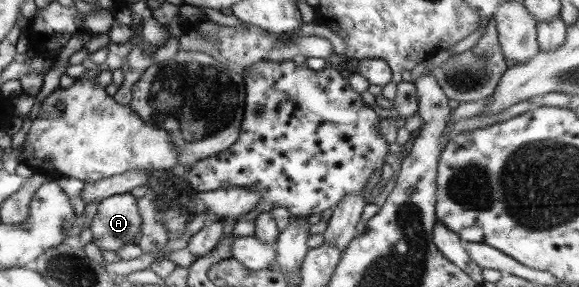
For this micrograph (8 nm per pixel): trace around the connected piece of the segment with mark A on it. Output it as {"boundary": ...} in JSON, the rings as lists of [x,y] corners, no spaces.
{"boundary":[[[130,193],[108,196],[97,203],[97,209],[87,226],[92,233],[91,243],[100,250],[117,252],[124,244],[134,244],[140,236],[142,217],[137,200]]]}

